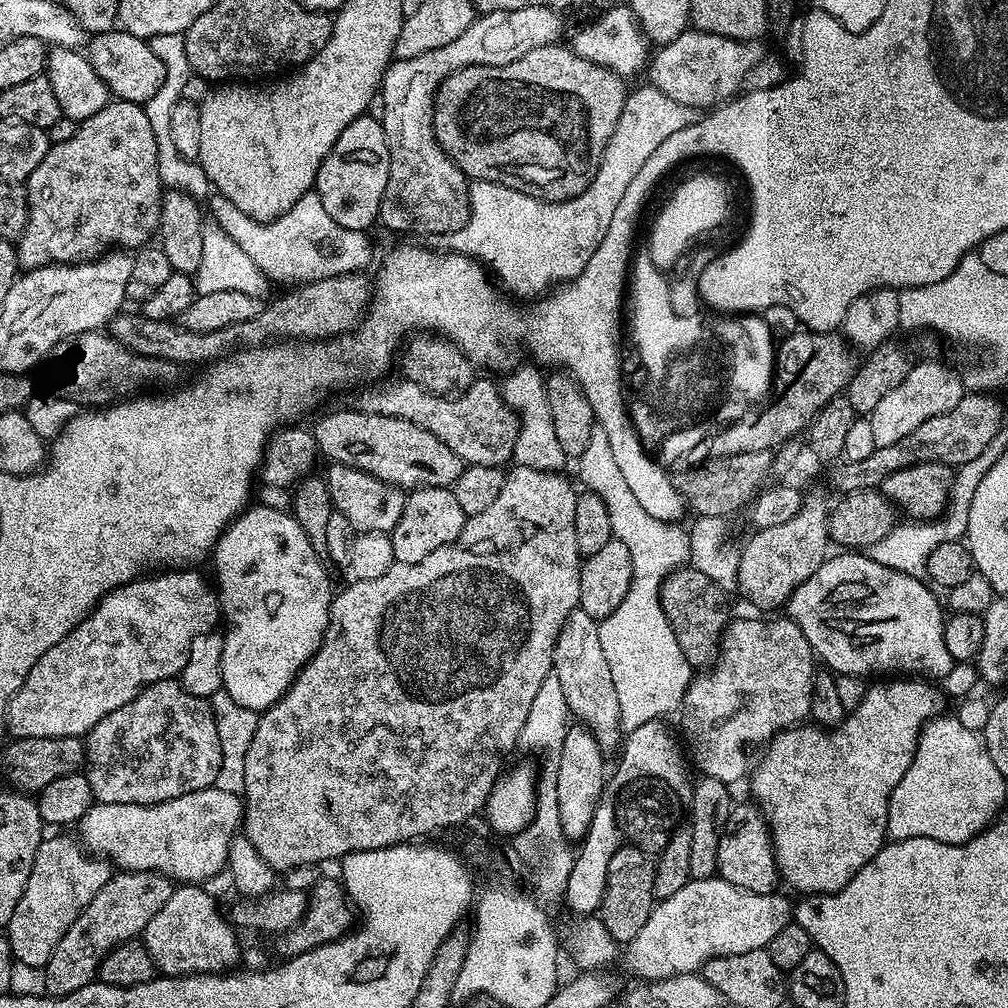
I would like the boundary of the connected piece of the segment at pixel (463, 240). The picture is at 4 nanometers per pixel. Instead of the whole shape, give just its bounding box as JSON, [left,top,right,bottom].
[446,86,698,298]

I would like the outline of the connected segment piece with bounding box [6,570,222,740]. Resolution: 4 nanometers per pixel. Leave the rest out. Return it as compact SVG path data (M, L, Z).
M168 570L163 574L152 574L147 578L134 579L129 584L115 588L113 592L107 592L103 600L92 609L91 614L78 627L70 630L70 634L66 634L62 638L62 642L54 642L54 646L50 646L50 650L46 650L46 654L42 654L42 658L38 658L38 662L34 662L34 666L26 673L22 686L16 689L8 702L6 727L12 731L11 735L21 740L58 738L59 736L87 737L88 731L94 726L98 726L98 722L102 722L102 718L114 714L114 710L118 710L118 706L126 706L126 702L130 702L146 686L150 686L154 682L179 677L180 671L186 666L186 658L190 654L190 645L194 642L194 638L198 638L198 634L213 631L217 627L216 620L218 624L222 616L217 589L209 581L208 584L196 573L196 570Z

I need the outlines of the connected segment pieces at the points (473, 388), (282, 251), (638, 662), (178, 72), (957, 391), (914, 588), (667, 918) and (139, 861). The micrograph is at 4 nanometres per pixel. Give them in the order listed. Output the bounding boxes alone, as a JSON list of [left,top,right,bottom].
[[355,378,520,468],[206,190,372,286],[575,426,694,730],[144,38,210,198],[867,362,966,448],[786,550,954,682],[626,876,794,982],[78,786,244,886]]

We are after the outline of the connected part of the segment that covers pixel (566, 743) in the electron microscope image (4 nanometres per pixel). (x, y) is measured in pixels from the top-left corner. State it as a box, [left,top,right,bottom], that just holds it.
[554,722,606,842]

